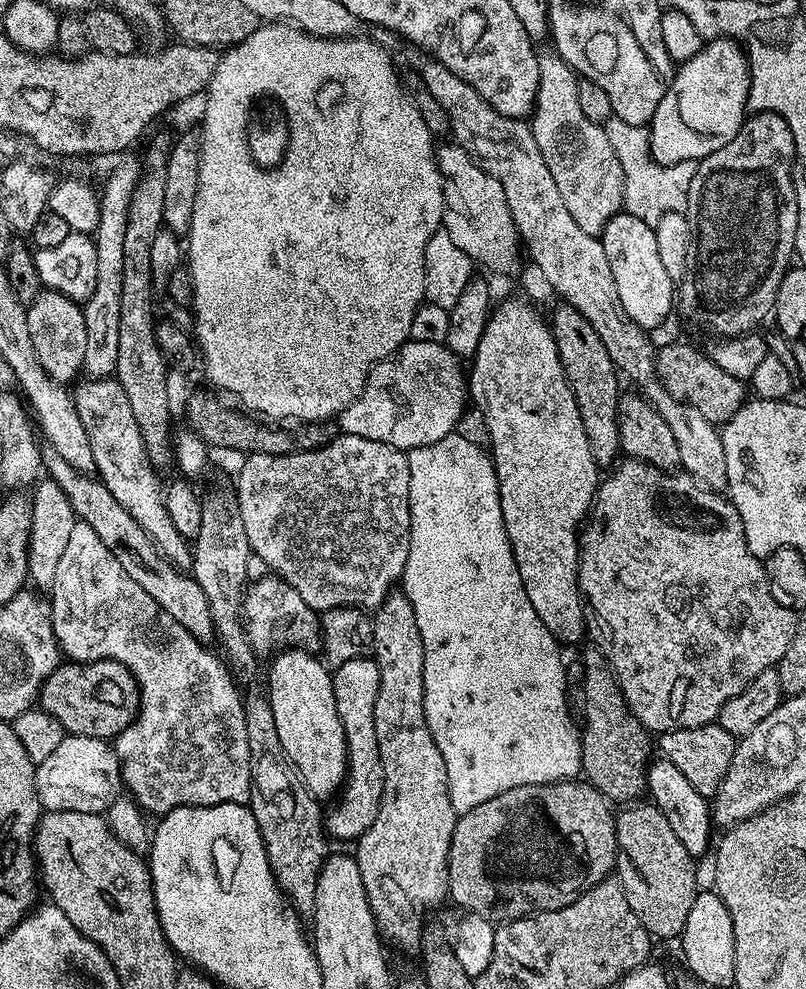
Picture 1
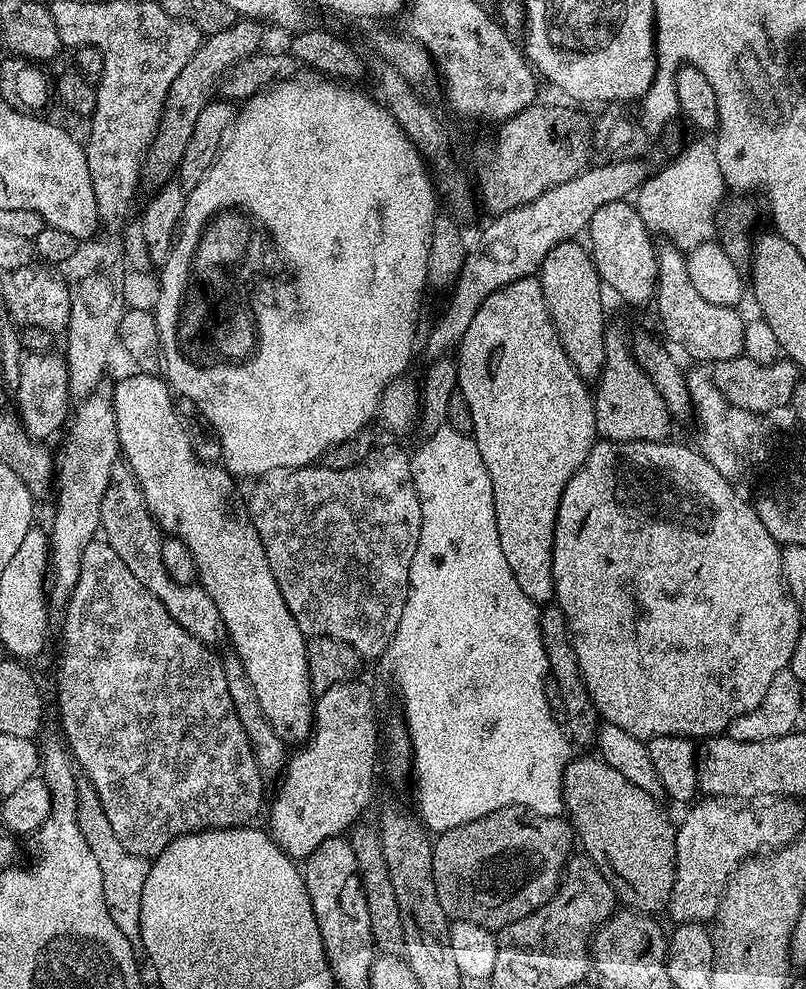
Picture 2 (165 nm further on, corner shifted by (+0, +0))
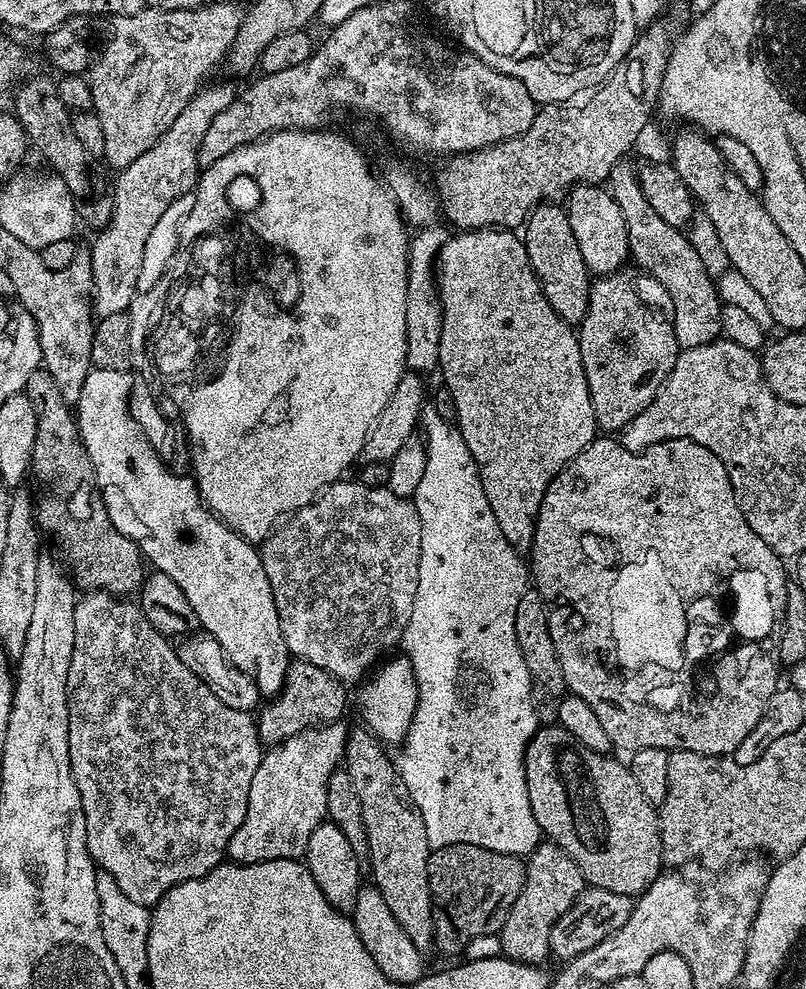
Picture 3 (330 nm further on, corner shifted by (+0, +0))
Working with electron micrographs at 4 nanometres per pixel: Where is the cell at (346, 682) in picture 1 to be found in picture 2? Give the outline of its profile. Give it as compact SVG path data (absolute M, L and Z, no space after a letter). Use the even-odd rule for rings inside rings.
M357 678L347 680L338 686L330 686L330 690L319 693L314 700L314 715L312 718L312 735L308 737L303 746L297 747L295 751L289 755L287 764L284 765L282 775L279 777L280 789L276 792L276 797L271 797L270 803L266 808L266 816L268 812L267 831L270 833L272 841L293 860L300 862L308 857L311 852L318 846L322 846L322 842L326 842L326 838L331 836L344 836L351 829L352 825L361 819L360 816L368 808L368 803L372 800L372 775L376 772L376 748L378 752L378 724L376 728L376 700L372 697L372 692L363 684L363 679Z

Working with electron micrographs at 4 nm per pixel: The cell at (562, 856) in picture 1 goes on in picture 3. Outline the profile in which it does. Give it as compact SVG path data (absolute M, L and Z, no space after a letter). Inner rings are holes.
M451 844L431 849L428 854L428 885L432 891L435 951L459 957L468 941L499 933L500 927L506 922L510 906L514 906L514 898L518 898L524 885L524 865L525 861L519 856L486 850L482 846Z

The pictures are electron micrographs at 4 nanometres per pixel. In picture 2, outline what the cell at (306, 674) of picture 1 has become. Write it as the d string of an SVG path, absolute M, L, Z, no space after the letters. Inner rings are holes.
M156 374L140 375L144 376L128 376L125 380L118 381L116 388L111 389L112 410L123 463L136 475L146 506L160 525L161 533L177 536L190 550L198 583L218 608L227 639L230 644L232 640L236 647L233 648L234 654L242 666L246 666L250 682L254 682L254 694L258 694L258 702L262 702L262 710L270 726L274 726L274 734L278 734L285 745L303 745L312 735L314 715L314 693L308 673L306 637L298 622L294 622L294 614L290 614L286 598L282 598L282 590L278 590L278 582L274 582L262 538L258 538L258 530L254 530L245 497L236 493L237 481L227 468L203 464L192 453L192 444L176 417L176 408L172 405L174 396L167 383Z

